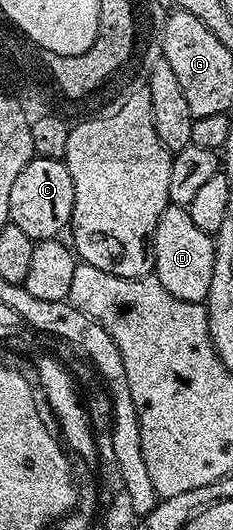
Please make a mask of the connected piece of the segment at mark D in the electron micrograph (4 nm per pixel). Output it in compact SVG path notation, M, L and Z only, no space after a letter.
M168 205L159 216L159 224L151 239L153 274L179 300L204 303L211 292L211 276L215 272L217 248L214 239L191 220L184 206Z

